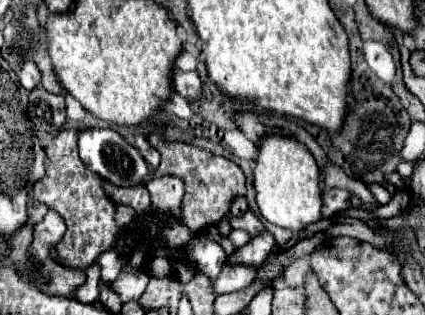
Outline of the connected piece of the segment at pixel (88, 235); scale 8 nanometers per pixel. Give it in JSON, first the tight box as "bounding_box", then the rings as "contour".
{"bounding_box":[34,129,121,269],"contour":[[[62,129],[46,151],[46,177],[34,185],[34,199],[58,211],[66,221],[66,233],[62,241],[56,245],[58,255],[66,259],[70,267],[88,269],[100,253],[114,249],[114,241],[118,241],[121,229],[116,225],[116,205],[106,197],[98,177],[94,171],[86,169],[86,165],[78,157],[78,131]]]}

